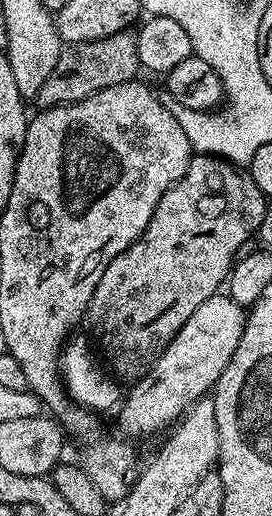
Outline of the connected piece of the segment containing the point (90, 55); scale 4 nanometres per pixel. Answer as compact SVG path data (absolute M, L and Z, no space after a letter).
M131 30L119 31L110 37L85 43L70 43L61 50L58 65L54 65L50 77L38 89L34 100L40 109L61 107L67 103L77 103L110 85L131 83L137 78L136 70L141 70L137 36Z

